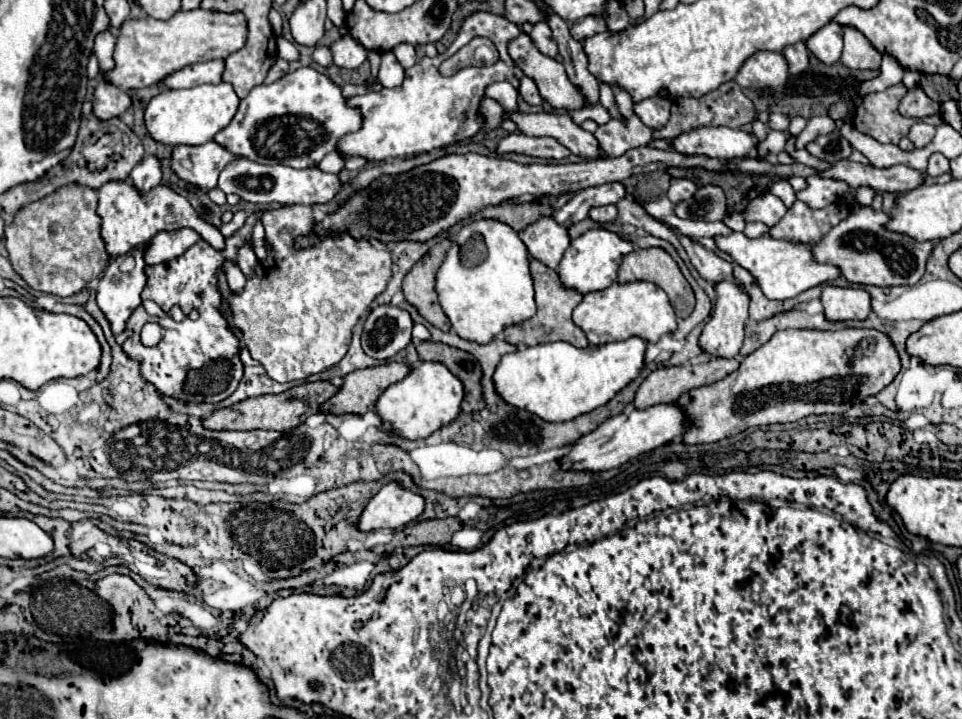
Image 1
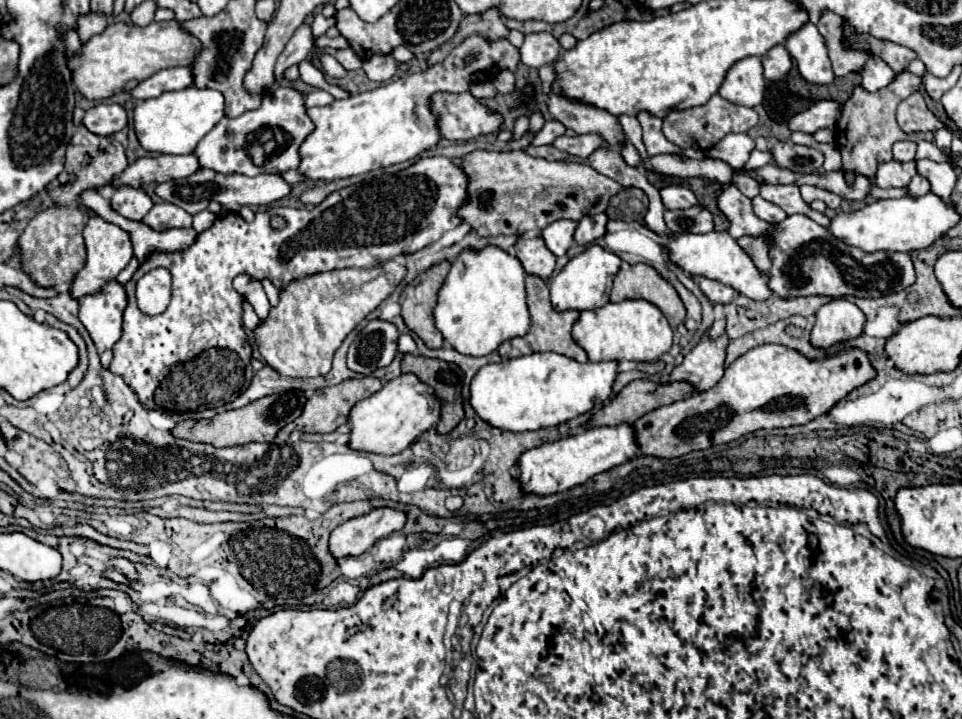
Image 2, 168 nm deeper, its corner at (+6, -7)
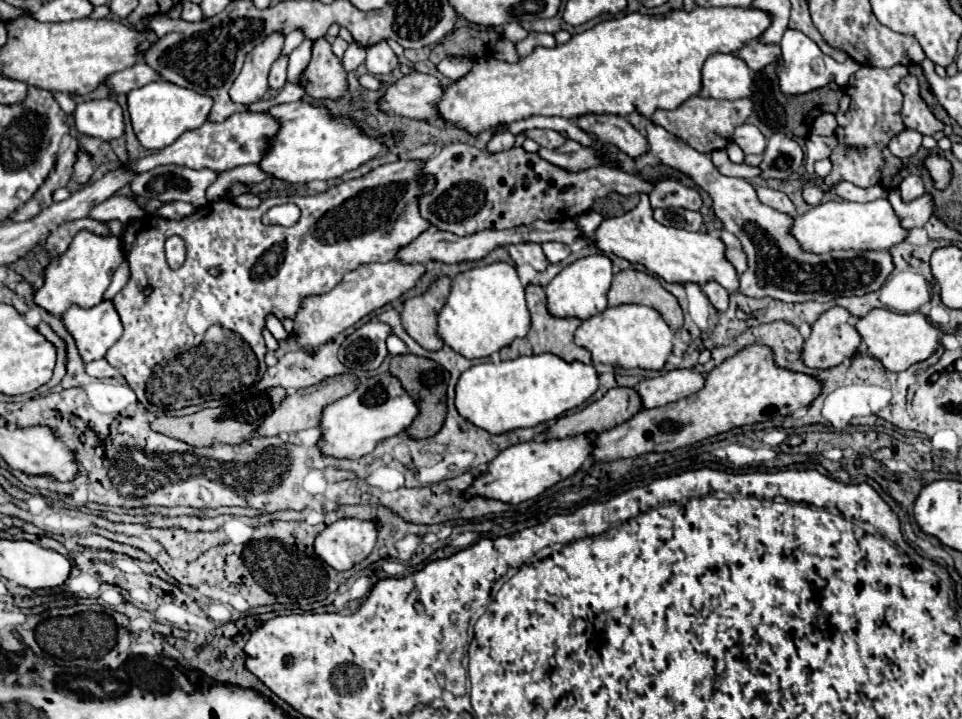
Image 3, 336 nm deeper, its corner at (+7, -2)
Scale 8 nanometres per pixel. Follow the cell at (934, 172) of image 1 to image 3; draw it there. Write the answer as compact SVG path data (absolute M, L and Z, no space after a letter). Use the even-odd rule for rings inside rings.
M908 176L902 180L898 190L900 190L902 202L912 202L924 194L924 184L922 184L920 176Z

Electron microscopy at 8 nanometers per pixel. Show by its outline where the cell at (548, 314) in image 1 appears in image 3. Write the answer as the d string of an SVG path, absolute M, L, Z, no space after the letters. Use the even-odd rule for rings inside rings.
M532 284L526 286L526 302L528 302L531 316L530 332L524 338L517 338L516 340L528 340L528 344L532 348L530 355L550 352L550 354L560 356L566 362L576 362L576 360L584 362L584 364L590 362L590 352L586 348L580 348L574 344L574 332L580 326L578 318L554 318L554 316L550 316L548 308L546 308L546 294L544 294L542 286L532 286Z

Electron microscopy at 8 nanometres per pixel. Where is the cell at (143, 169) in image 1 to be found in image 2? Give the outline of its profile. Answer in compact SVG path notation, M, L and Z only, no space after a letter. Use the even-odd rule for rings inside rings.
M129 185L117 187L111 203L117 213L121 213L131 221L141 221L153 207L151 197L141 187L129 187Z

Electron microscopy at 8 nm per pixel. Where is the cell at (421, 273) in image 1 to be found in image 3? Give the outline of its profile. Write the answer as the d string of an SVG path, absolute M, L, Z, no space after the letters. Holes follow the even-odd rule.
M438 278L430 290L422 296L410 298L404 302L402 326L404 330L426 350L440 350L444 346L442 338L436 332L438 312L448 302L448 282L450 278Z

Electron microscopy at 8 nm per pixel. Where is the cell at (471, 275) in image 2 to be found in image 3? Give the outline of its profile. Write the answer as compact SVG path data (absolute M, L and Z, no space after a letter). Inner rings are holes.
M504 262L472 268L452 280L452 292L438 314L438 334L446 346L464 358L488 358L512 340L524 338L530 330L530 314L524 300L524 286L516 268Z

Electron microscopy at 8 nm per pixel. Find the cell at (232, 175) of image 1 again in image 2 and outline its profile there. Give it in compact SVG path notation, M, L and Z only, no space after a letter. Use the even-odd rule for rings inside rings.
M201 169L201 171L197 171L197 175L191 175L189 179L179 179L179 181L173 181L173 183L157 185L155 193L163 201L173 203L173 205L185 209L187 213L195 215L195 213L207 209L207 201L217 201L223 207L229 207L231 211L233 211L233 205L237 205L237 207L243 207L243 205L249 205L249 207L269 205L273 201L285 199L291 193L291 185L277 173L275 175L263 173L263 175L247 177L247 175L241 175L241 173L221 175L221 173L213 171L213 169Z

